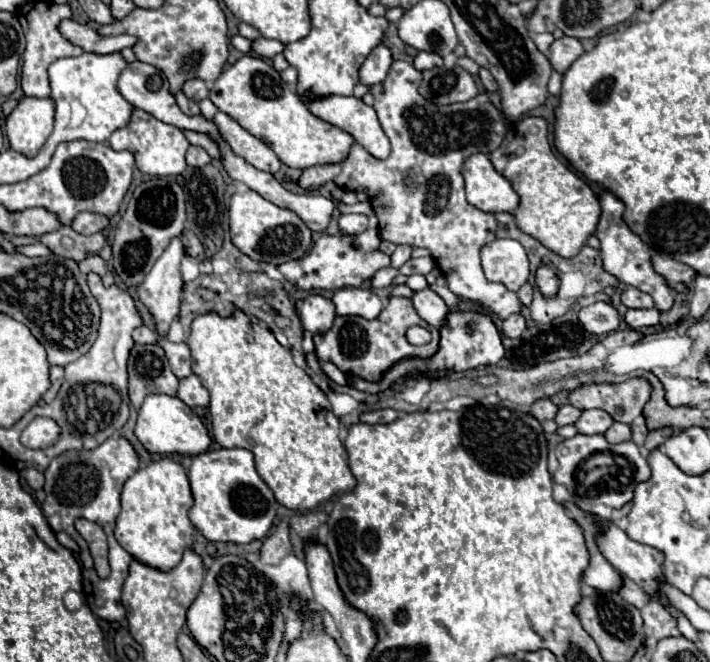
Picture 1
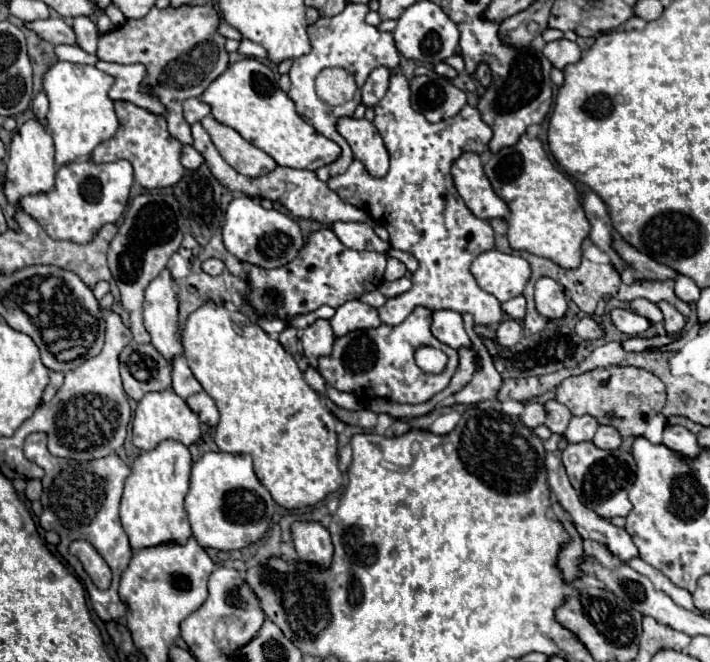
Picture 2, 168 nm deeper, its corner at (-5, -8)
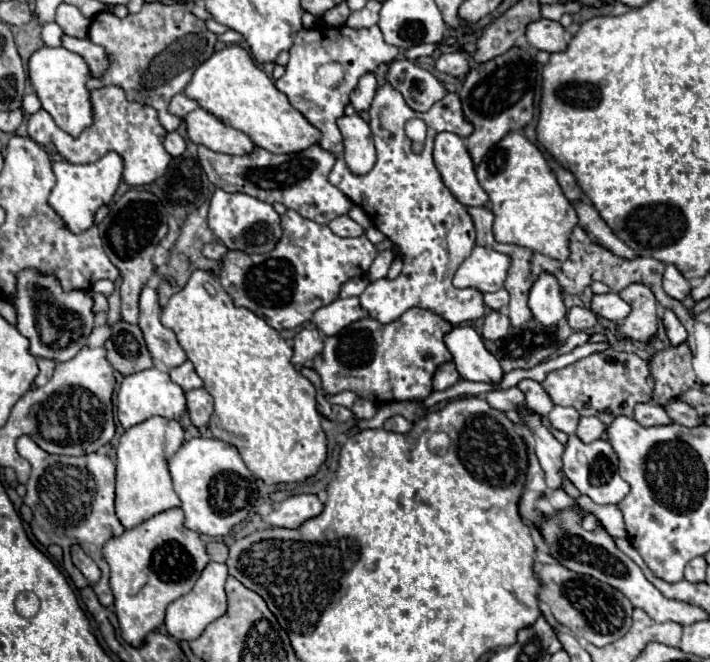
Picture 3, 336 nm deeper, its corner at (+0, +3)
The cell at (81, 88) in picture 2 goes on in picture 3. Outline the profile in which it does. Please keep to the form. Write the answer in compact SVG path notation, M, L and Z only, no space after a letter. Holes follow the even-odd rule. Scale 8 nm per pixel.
M42 46L28 60L28 76L42 102L42 108L54 118L54 122L66 134L80 136L80 132L94 122L90 90L86 88L86 80L90 78L90 68L86 64L86 60L82 60L82 56L78 56L66 48Z

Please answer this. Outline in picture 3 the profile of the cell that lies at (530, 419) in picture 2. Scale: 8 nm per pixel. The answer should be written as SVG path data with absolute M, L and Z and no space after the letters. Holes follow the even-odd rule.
M518 386L508 388L508 390L494 390L494 392L488 392L488 394L486 394L486 400L488 400L488 404L490 404L492 408L502 410L502 412L514 410L514 408L518 408L518 406L522 406L522 404L526 402L524 392L522 392Z

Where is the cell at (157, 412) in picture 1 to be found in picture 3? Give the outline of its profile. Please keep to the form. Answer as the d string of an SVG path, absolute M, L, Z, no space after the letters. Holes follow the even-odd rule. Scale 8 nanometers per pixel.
M148 368L142 372L136 372L132 376L126 376L120 384L118 392L118 420L124 428L132 428L134 424L142 424L152 416L162 416L168 420L180 420L180 416L186 412L186 396L184 390L170 380L166 372L160 372L158 368Z

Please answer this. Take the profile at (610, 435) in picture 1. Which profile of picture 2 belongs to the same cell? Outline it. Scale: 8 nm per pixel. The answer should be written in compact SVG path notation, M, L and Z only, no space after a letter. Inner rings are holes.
M601 425L593 437L593 443L599 449L617 449L621 445L621 435L611 425Z

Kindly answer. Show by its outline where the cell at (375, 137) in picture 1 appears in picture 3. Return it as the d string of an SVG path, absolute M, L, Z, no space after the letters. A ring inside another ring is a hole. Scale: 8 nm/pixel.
M358 114L338 118L344 136L344 160L354 174L366 174L376 164L376 148L370 126Z

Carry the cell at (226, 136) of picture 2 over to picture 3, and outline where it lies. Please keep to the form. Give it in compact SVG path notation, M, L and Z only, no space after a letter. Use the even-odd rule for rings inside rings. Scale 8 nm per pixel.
M202 108L190 112L184 118L184 122L188 128L188 138L194 144L204 144L214 152L244 156L256 148L254 142L244 132L222 124L216 116Z

